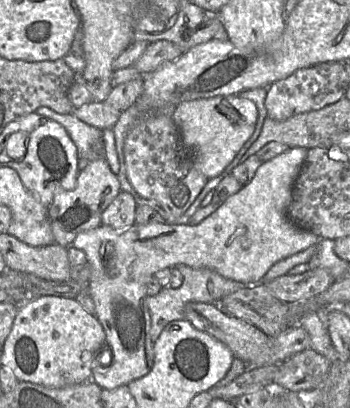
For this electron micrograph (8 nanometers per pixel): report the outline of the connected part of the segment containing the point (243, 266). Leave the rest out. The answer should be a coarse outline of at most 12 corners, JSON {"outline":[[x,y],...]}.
{"outline":[[308,149],[262,163],[197,225],[108,225],[72,246],[106,334],[102,389],[154,362],[147,284],[258,284],[321,238],[287,216]]}

